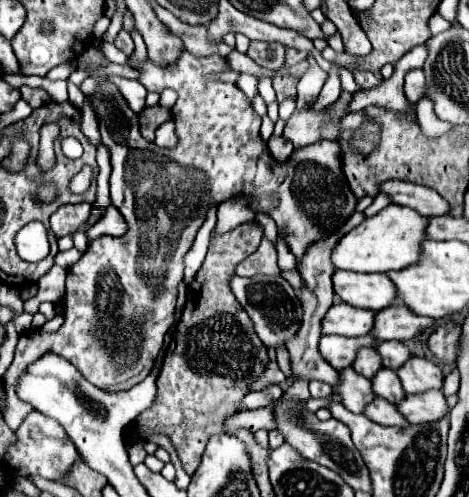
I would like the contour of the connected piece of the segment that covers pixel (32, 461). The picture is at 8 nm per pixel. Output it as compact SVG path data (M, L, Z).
M39 411L27 415L27 419L17 429L17 437L19 437L19 441L17 441L17 445L13 445L9 449L9 453L5 455L5 461L19 475L25 475L25 477L27 475L41 475L45 479L57 481L71 469L71 465L77 459L81 459L79 453L75 451L73 443L69 441L69 437L65 435L63 427L57 421L41 415Z

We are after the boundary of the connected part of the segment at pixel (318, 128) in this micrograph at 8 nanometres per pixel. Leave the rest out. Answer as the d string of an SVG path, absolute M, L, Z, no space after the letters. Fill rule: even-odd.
M311 109L293 113L285 125L283 137L293 143L295 149L301 149L305 145L311 145L321 139L335 141L339 137L337 123L331 123L329 127L323 127L323 115L313 115Z

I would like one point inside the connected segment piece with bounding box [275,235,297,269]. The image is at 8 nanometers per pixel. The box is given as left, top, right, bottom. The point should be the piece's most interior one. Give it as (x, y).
(286, 260)

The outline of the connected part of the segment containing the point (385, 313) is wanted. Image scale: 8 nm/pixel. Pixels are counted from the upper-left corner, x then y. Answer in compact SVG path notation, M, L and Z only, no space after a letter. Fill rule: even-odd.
M395 303L375 313L371 337L377 341L387 341L387 339L407 341L431 325L433 325L431 317L415 315L403 303Z

